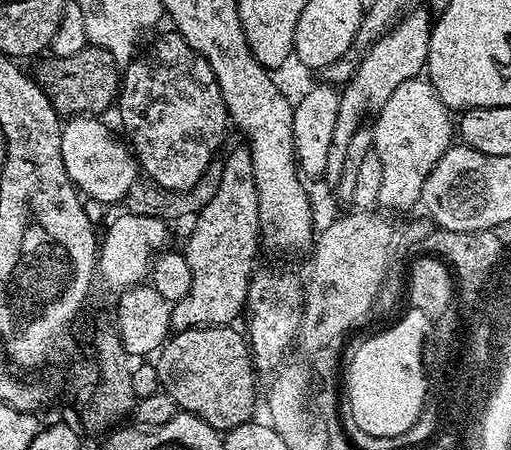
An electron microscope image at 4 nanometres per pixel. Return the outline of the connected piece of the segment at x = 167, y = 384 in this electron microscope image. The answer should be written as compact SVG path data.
M235 326L191 327L176 331L168 342L160 348L154 362L158 369L160 386L167 395L174 397L181 412L196 415L206 425L221 433L234 430L238 425L253 422L256 411L256 378L258 372L250 350L250 344L243 334L235 331Z

